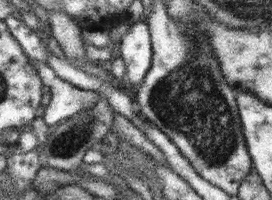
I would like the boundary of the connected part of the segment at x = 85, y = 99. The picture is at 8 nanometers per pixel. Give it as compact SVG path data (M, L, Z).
M33 61L37 73L45 87L49 88L49 103L41 115L45 126L53 127L69 117L89 109L95 104L95 99L101 96L94 91L79 90L67 83L67 80L57 77L53 70L45 63Z

